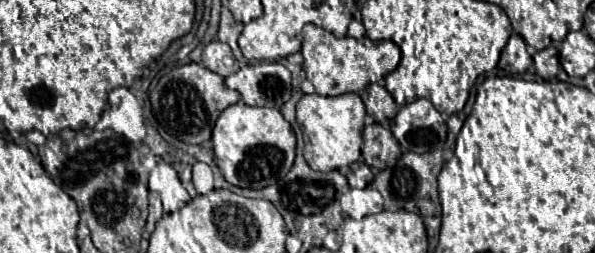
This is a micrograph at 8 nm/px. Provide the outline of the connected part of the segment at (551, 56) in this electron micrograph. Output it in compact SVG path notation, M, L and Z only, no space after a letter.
M547 47L543 51L537 51L533 55L533 61L535 61L535 69L537 69L537 75L543 77L543 79L553 79L557 77L560 69L559 51L555 47Z

